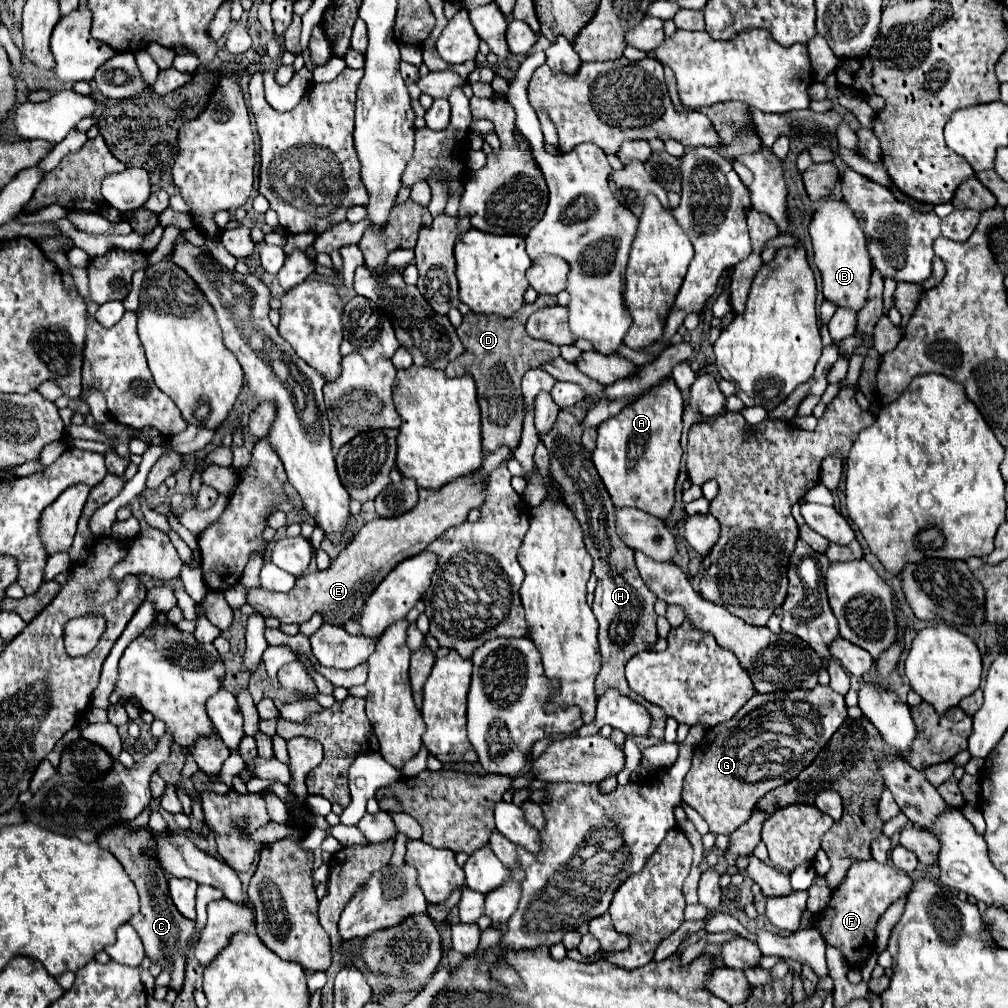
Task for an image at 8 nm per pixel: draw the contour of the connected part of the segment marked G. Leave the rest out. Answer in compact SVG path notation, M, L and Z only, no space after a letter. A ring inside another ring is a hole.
M829 686L819 688L825 690L823 708L807 704L807 712L799 714L793 704L785 704L803 704L807 700L805 690L789 692L787 698L781 700L779 692L755 694L731 720L707 730L705 738L695 746L693 764L683 782L683 802L693 806L705 818L709 832L729 836L745 824L751 818L757 800L769 790L797 778L847 720L845 698Z

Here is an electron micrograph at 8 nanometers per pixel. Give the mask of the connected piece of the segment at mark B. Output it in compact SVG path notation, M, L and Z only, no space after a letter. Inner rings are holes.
M825 198L813 220L809 224L809 234L813 240L815 264L823 276L823 294L827 300L837 306L849 306L853 310L861 310L867 300L869 276L871 276L871 258L867 252L867 238L861 222L849 208L843 198Z

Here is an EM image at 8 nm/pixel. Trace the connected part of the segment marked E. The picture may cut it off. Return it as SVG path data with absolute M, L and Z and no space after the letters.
M477 470L473 472L473 476L469 476L469 480L457 480L457 484L447 484L441 490L419 488L419 502L413 510L401 516L375 518L367 522L331 562L329 570L297 578L293 590L285 594L265 592L263 588L247 588L247 604L251 604L263 616L273 616L281 622L303 624L315 612L323 612L325 622L333 622L339 626L343 626L351 618L359 620L359 612L369 594L401 560L421 554L447 528L465 522L471 508L481 506L483 482L485 476L481 470Z

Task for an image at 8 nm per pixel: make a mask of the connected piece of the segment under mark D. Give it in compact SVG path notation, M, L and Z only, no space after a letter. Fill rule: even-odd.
M539 296L533 304L523 304L519 312L511 318L501 318L493 314L467 314L463 316L461 326L457 328L457 336L465 346L465 352L455 358L447 368L447 376L463 376L471 374L475 376L477 384L477 396L481 406L481 424L483 424L483 444L487 452L495 452L503 446L509 450L517 450L521 442L521 406L523 406L523 394L521 394L521 378L529 368L537 368L545 360L553 360L559 356L559 346L535 340L525 332L527 318L545 308L555 306L555 296Z

